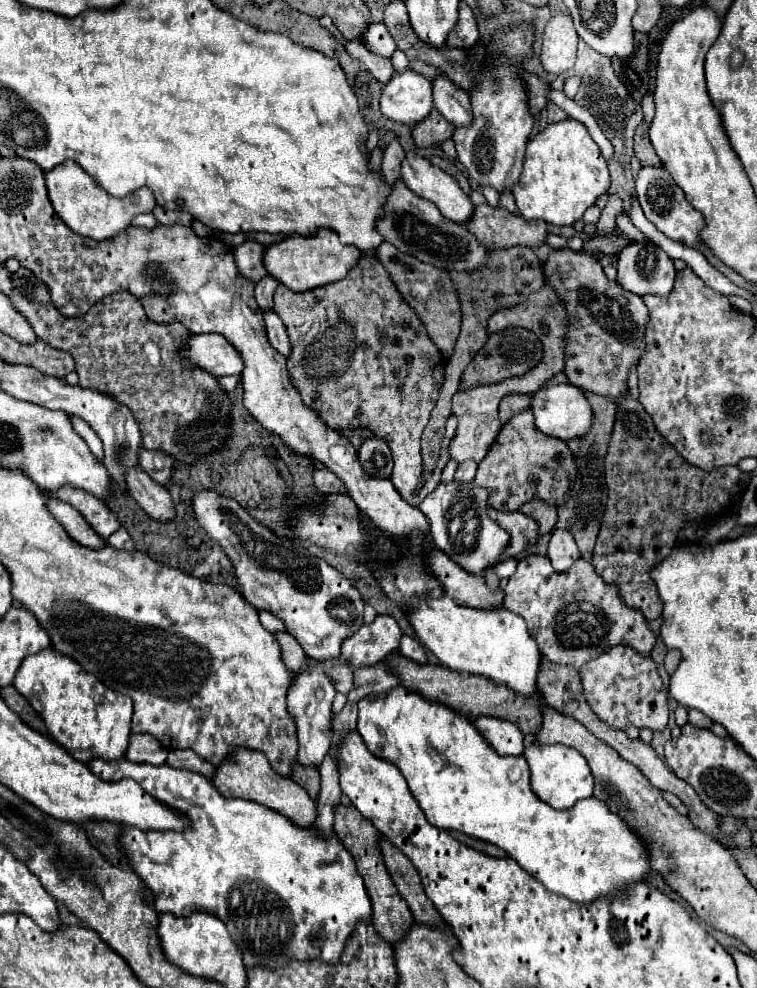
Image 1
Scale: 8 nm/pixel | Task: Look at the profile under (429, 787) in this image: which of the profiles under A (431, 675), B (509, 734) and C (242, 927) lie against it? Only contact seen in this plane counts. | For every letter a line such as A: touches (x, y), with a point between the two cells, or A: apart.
A: touches (436, 702)
B: touches (490, 744)
C: touches (365, 696)

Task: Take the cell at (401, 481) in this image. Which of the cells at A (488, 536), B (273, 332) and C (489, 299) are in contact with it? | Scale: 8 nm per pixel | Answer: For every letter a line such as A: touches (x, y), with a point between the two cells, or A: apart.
A: touches (428, 493)
B: touches (285, 331)
C: touches (426, 425)

